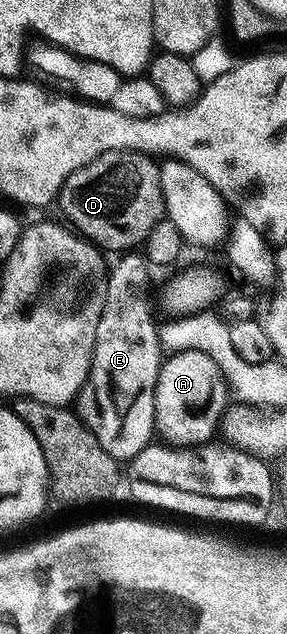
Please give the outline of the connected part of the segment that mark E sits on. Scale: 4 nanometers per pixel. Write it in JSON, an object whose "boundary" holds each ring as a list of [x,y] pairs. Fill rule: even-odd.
{"boundary":[[[131,250],[120,255],[110,267],[107,298],[101,321],[95,336],[95,350],[87,382],[81,387],[81,394],[75,401],[80,418],[95,434],[99,446],[118,462],[128,462],[148,446],[155,436],[156,382],[163,363],[163,336],[157,333],[157,316],[153,313],[152,267],[144,253]]]}

